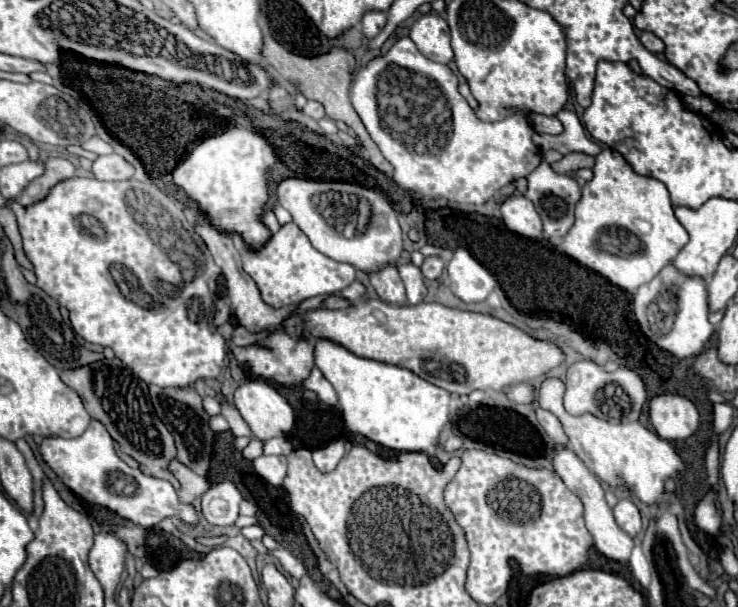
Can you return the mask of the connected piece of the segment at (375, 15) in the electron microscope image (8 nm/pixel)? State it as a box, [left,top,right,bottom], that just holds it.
[362,10,386,38]

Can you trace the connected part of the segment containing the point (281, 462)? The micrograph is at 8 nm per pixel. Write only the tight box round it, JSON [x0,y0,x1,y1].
[254,456,286,486]

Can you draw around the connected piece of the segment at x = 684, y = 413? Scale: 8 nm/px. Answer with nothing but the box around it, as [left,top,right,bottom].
[650,394,700,440]

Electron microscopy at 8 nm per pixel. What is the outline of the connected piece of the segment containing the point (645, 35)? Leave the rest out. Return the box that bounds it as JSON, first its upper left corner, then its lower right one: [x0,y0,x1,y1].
[640,32,664,54]

